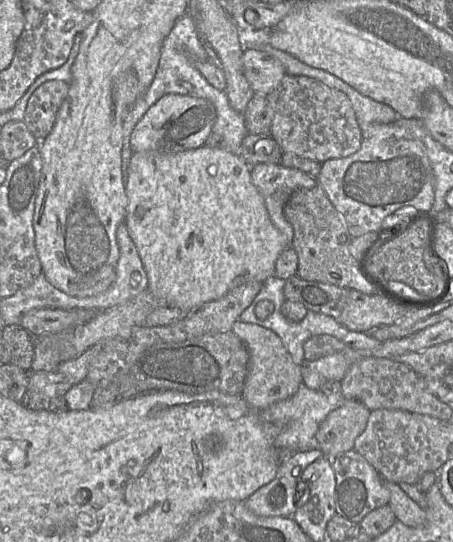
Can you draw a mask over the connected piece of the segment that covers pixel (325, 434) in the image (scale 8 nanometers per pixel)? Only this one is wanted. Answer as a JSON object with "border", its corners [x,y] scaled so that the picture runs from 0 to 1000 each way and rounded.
{"border":[[[764,738],[755,749],[724,764],[695,803],[695,827],[724,847],[779,830],[788,806],[806,793],[819,756],[784,738]]]}

